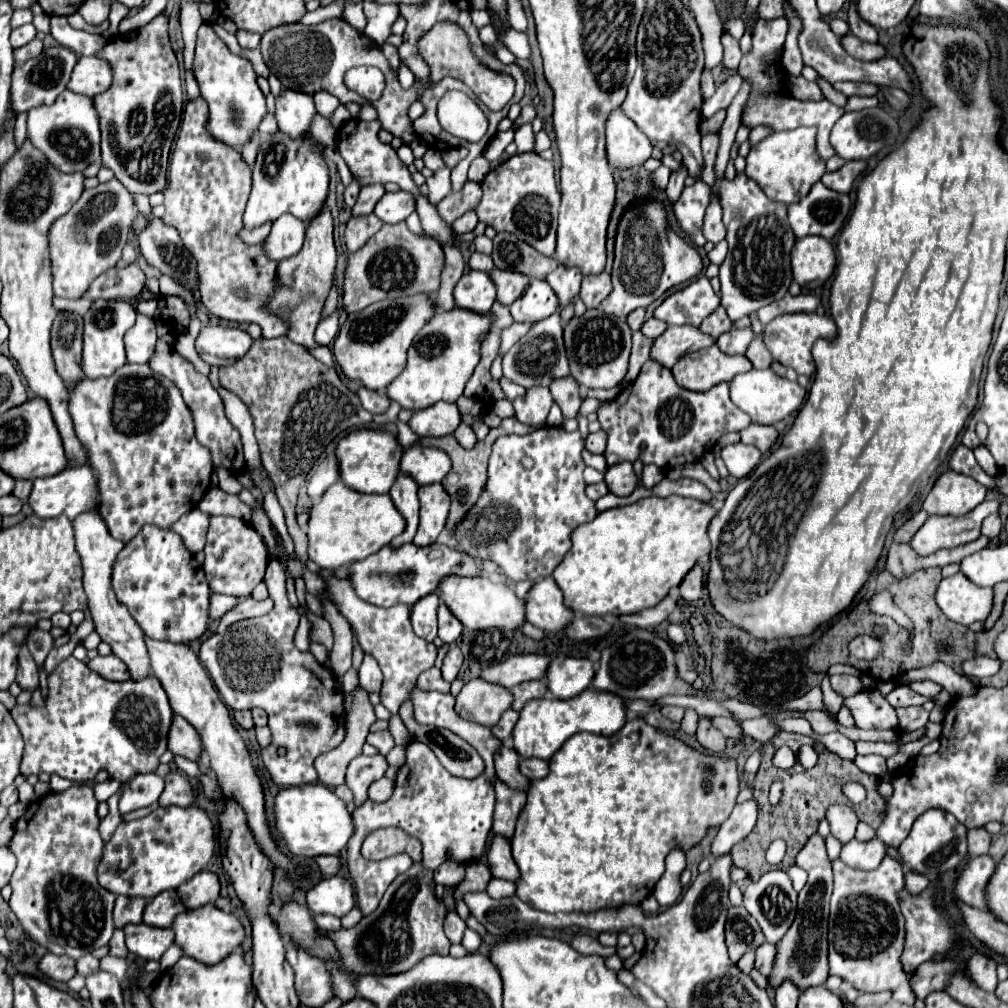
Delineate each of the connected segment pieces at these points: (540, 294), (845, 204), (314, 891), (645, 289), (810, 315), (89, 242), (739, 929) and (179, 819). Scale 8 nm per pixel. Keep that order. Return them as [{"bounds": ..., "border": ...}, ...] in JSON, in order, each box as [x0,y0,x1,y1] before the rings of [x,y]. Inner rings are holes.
[{"bounds":[510,280,558,322],"border":[[[530,280],[524,294],[510,306],[514,322],[538,322],[558,310],[556,292],[548,288],[546,280]]]},{"bounds":[788,182,850,240],"border":[[[822,182],[812,186],[812,192],[788,206],[788,222],[796,238],[808,234],[832,240],[844,226],[850,214],[850,196],[826,188]]]},{"bounds":[306,876,354,918],"border":[[[340,876],[320,880],[306,892],[306,906],[312,914],[332,914],[342,918],[354,908],[354,904],[352,882]]]},{"bounds":[600,200,702,318],"border":[[[654,200],[638,208],[624,212],[618,234],[616,234],[616,258],[612,268],[612,286],[614,290],[600,304],[606,314],[626,318],[636,308],[646,308],[656,302],[666,290],[676,284],[682,284],[702,270],[702,258],[696,248],[684,242],[680,236],[670,234],[666,224],[664,206]]]},{"bounds":[764,312,836,376],"border":[[[796,312],[796,314],[784,314],[776,316],[772,322],[766,324],[764,328],[764,344],[770,350],[772,358],[780,362],[782,366],[794,368],[798,374],[810,376],[814,372],[814,360],[812,360],[812,344],[816,338],[832,338],[836,334],[836,324],[830,316],[826,314],[816,314],[816,312]]]},{"bounds":[48,178,138,300],"border":[[[116,178],[106,184],[98,184],[92,190],[84,190],[80,200],[48,230],[54,296],[80,300],[96,276],[116,266],[122,248],[130,238],[130,224],[136,214],[138,210],[134,208],[132,194]]]},{"bounds":[726,906,764,964],"border":[[[730,906],[726,920],[726,946],[730,960],[736,964],[744,952],[758,948],[762,942],[764,934],[748,910],[744,906]]]},{"bounds":[96,806,216,900],"border":[[[158,806],[148,816],[138,820],[122,820],[112,838],[102,848],[102,858],[96,868],[96,876],[100,880],[100,886],[108,888],[112,894],[122,896],[140,896],[146,900],[152,900],[152,896],[164,892],[164,890],[176,890],[180,884],[184,884],[188,878],[192,878],[196,872],[200,872],[212,858],[216,844],[216,830],[208,814],[196,806]]]}]

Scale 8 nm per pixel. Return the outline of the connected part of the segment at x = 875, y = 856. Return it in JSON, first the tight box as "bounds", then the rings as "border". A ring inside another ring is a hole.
{"bounds":[840,838,886,870],"border":[[[856,838],[850,840],[846,846],[842,846],[840,860],[858,870],[874,870],[886,856],[886,846],[882,840],[874,838],[870,842],[858,842]]]}

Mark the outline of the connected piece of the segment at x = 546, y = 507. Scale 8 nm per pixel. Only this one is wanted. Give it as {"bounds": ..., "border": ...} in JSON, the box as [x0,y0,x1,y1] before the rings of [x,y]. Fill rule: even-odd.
{"bounds":[452,428,598,582],"border":[[[542,428],[526,436],[498,438],[492,448],[484,492],[472,506],[472,512],[468,512],[468,516],[464,516],[464,520],[456,526],[456,532],[452,532],[456,538],[456,550],[472,558],[496,562],[512,582],[550,576],[570,550],[570,532],[598,514],[596,504],[584,494],[582,448],[580,432],[564,432],[560,428]]]}

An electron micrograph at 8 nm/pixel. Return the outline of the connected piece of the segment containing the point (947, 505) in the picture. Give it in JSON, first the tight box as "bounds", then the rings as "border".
{"bounds":[922,470,986,516],"border":[[[948,470],[936,480],[922,508],[928,514],[964,516],[966,512],[974,510],[984,500],[984,496],[986,488],[982,484],[978,484],[970,476]]]}

